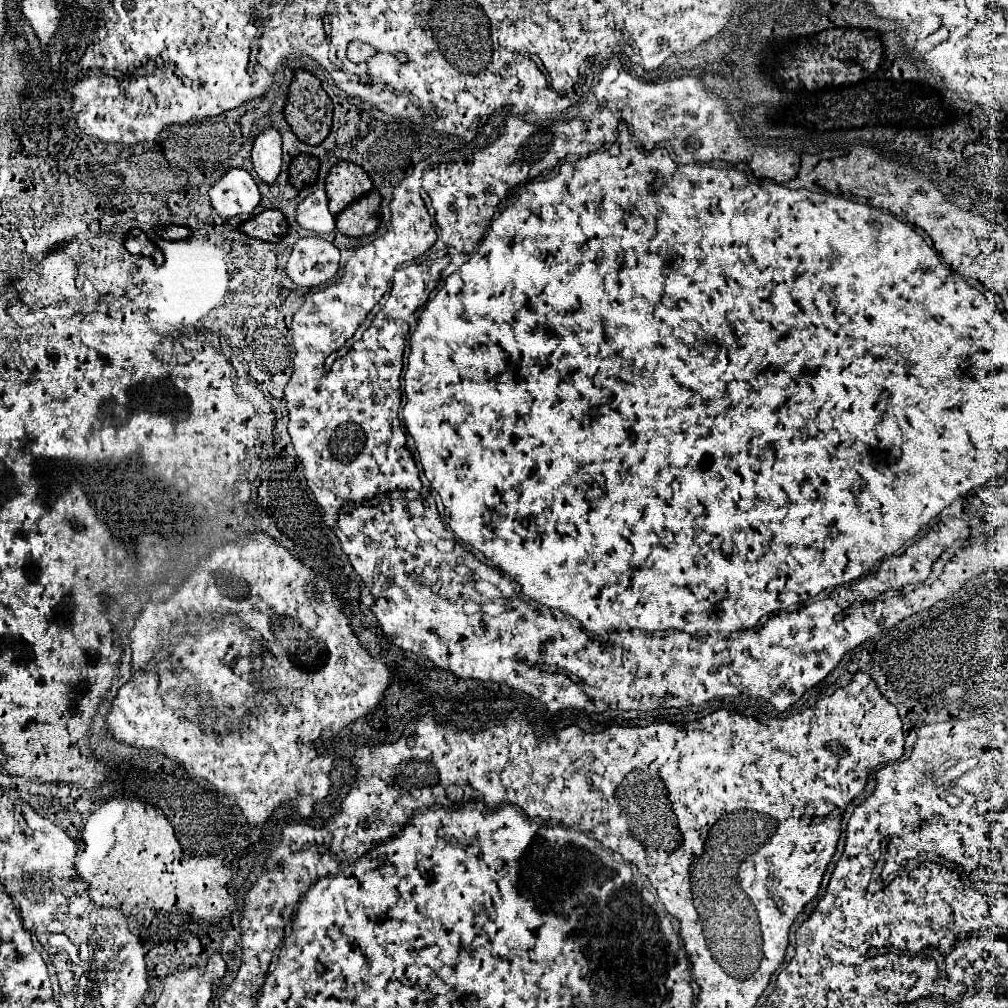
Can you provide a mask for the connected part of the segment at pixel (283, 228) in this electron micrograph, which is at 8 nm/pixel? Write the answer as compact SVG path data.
M270 209L270 211L262 211L260 215L242 223L240 231L244 231L248 237L276 243L288 233L288 225L286 225L286 219L284 219L282 211Z

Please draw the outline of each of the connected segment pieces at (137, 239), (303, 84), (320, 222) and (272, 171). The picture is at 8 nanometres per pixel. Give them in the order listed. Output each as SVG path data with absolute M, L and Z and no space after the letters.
M132 229L132 231L126 233L124 247L126 247L126 251L130 255L146 255L146 257L152 257L156 265L162 265L162 261L164 261L164 255L156 249L156 245L140 229Z
M304 69L294 71L294 79L288 87L288 99L284 105L284 119L296 137L308 145L320 145L328 137L332 127L332 101L312 73Z
M316 189L296 207L296 223L318 235L332 233L336 229L336 217L328 211L328 197L324 189Z
M266 127L256 137L252 147L254 171L264 183L274 183L282 165L282 137L278 129Z

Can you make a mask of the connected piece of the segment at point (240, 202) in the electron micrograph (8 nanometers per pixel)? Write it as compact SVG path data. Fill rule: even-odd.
M228 169L208 191L210 203L220 217L248 215L260 203L256 181L246 169Z

